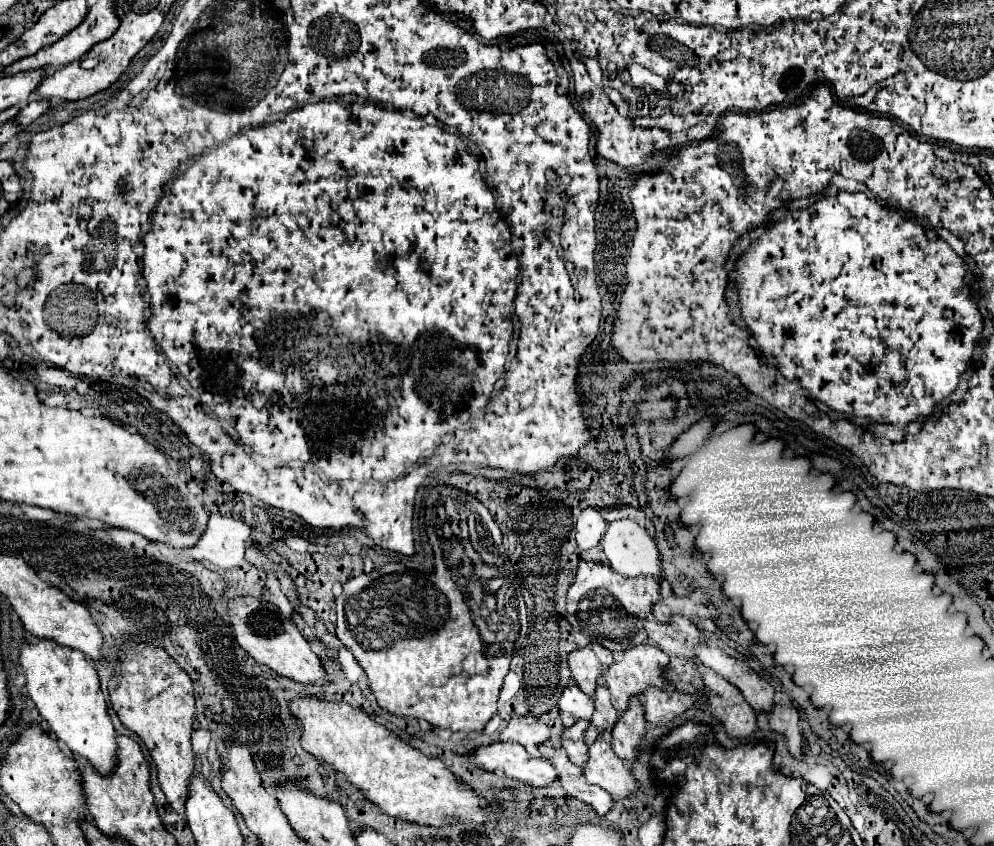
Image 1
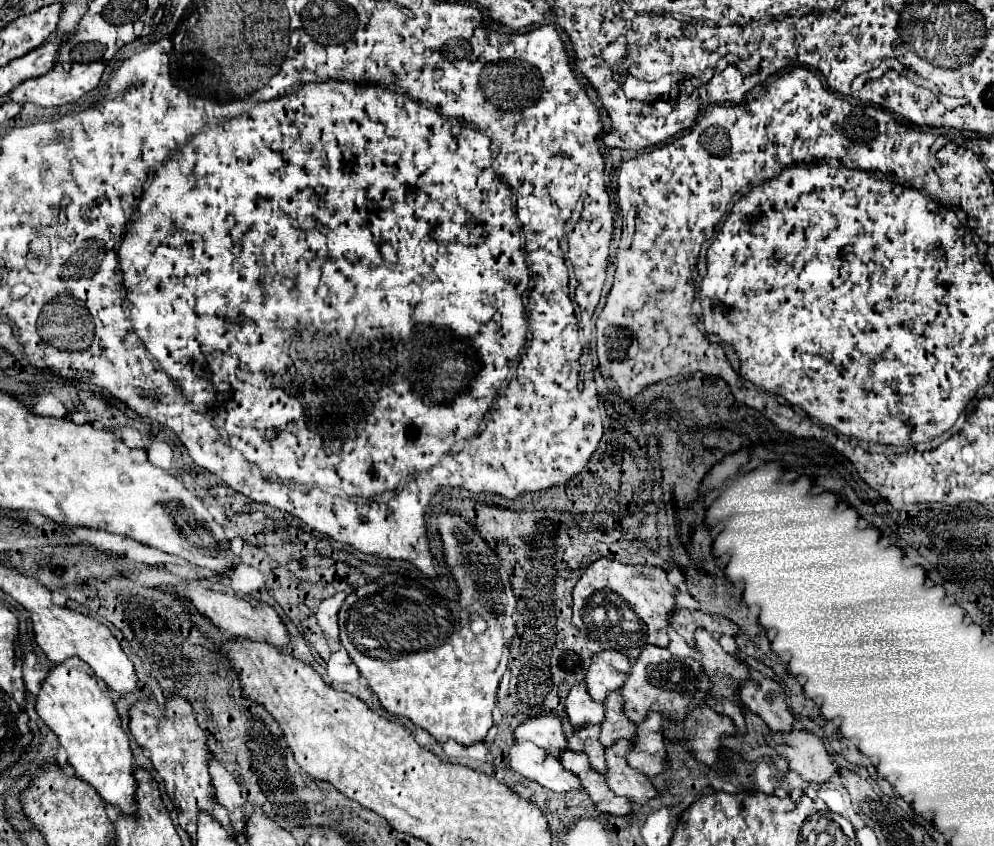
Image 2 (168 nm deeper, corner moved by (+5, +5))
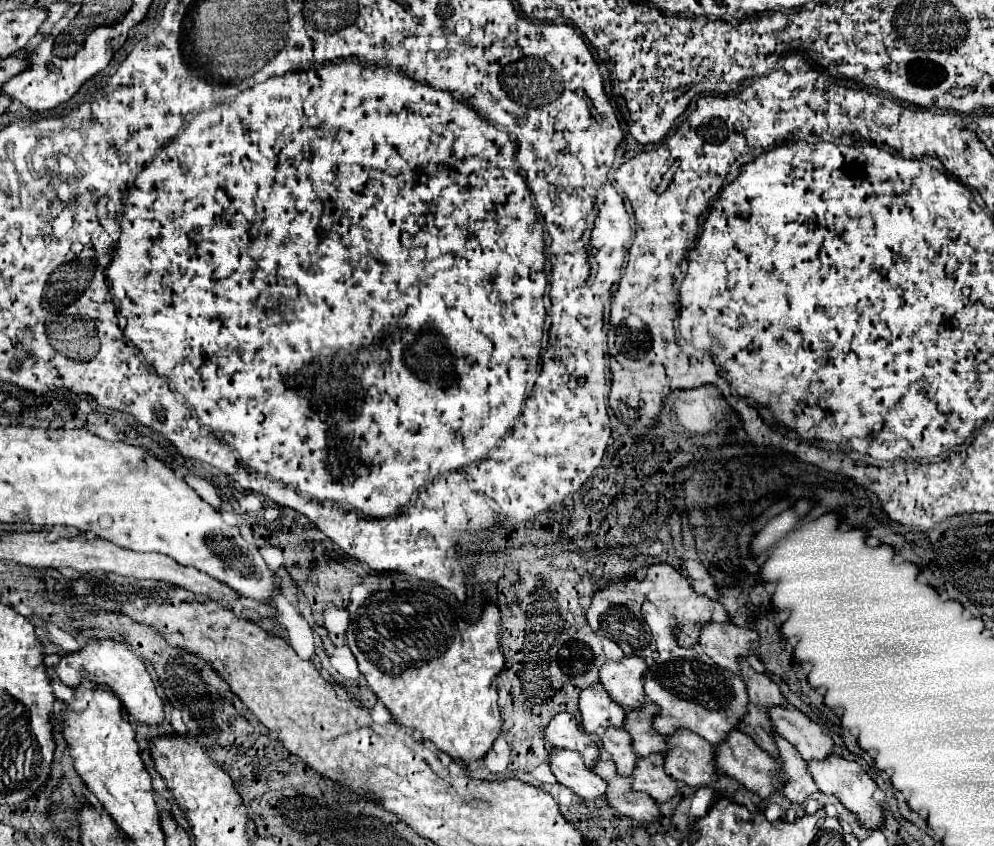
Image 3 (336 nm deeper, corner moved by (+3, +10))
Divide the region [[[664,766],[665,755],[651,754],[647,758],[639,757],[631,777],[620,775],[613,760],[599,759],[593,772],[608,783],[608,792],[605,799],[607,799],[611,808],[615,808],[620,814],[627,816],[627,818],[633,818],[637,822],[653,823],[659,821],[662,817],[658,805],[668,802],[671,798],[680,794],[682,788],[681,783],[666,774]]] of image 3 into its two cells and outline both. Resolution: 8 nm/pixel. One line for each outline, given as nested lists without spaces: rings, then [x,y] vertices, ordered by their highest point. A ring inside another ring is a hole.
[[[651,754],[650,757],[639,757],[634,773],[631,775],[633,789],[645,792],[657,804],[668,802],[680,794],[682,785],[666,774],[665,755]]]
[[[599,759],[593,772],[608,783],[605,799],[611,808],[615,808],[620,814],[641,823],[653,823],[661,819],[659,804],[649,794],[635,791],[632,778],[620,775],[613,760]]]

